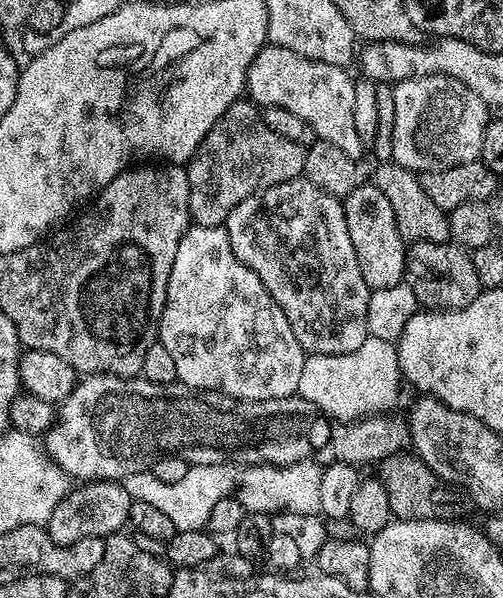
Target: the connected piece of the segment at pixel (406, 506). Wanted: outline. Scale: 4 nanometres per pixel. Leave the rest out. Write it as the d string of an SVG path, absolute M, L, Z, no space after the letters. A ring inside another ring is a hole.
M413 453L389 455L376 467L376 478L388 492L388 505L392 505L395 520L428 521L429 519L457 520L472 511L470 496L457 486L440 478L423 459Z

